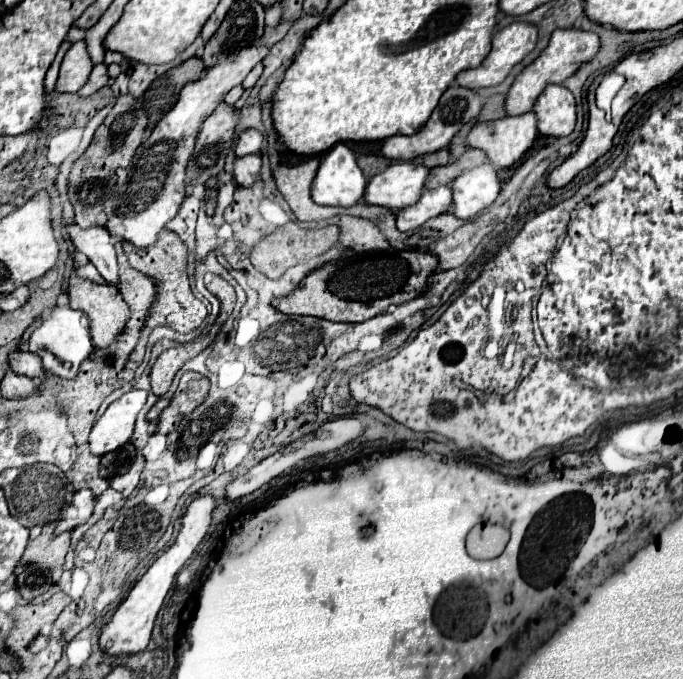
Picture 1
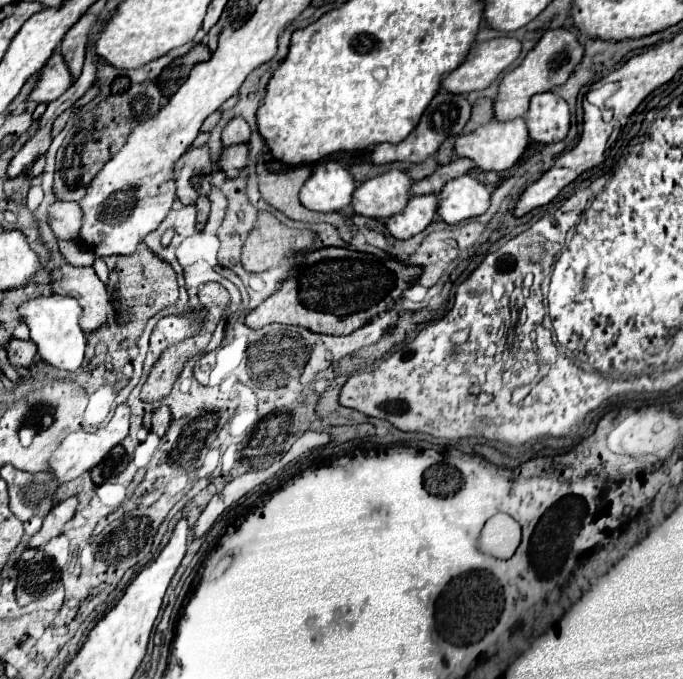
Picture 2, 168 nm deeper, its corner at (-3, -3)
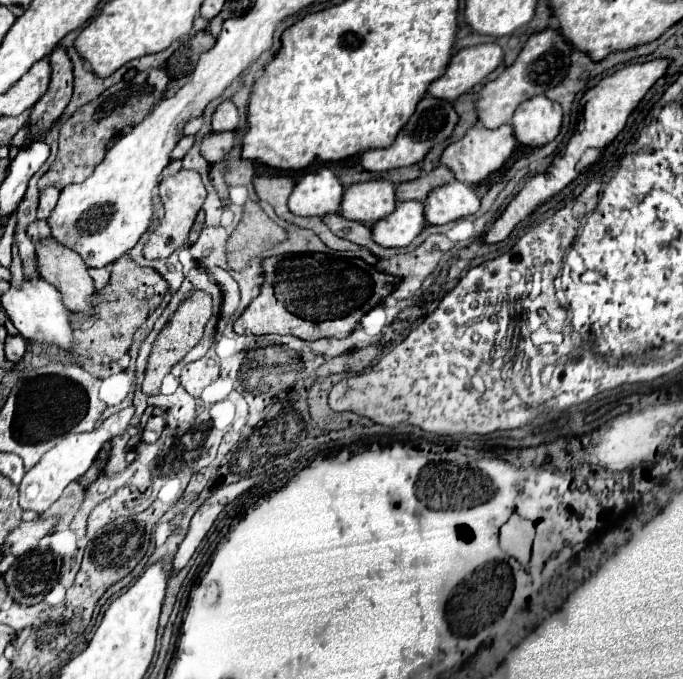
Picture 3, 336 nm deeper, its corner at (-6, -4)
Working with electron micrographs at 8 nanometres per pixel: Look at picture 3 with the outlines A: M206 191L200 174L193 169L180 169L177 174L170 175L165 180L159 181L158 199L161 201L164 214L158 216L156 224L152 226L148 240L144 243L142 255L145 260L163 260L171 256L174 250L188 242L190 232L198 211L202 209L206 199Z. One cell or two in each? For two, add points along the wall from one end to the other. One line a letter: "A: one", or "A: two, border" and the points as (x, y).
A: one

